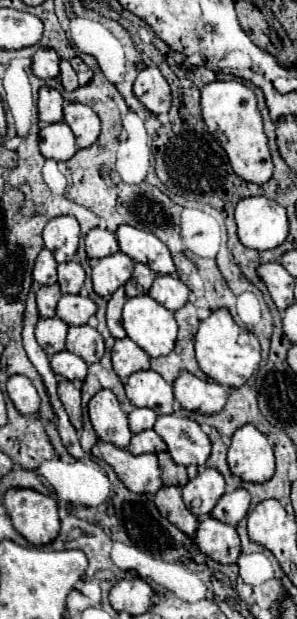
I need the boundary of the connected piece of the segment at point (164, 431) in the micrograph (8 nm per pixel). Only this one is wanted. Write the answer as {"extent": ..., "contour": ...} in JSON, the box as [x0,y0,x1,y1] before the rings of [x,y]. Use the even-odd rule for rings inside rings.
{"extent":[154,415,210,465],"contour":[[[160,415],[154,431],[168,445],[168,453],[178,465],[204,465],[210,457],[208,435],[184,415]]]}

